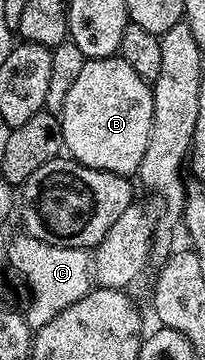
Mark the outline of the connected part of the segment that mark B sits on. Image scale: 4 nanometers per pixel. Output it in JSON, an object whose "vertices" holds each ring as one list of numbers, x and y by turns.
{"vertices":[[120,55,87,59,76,83,68,90,60,114,65,152,81,165,93,169,118,173,122,177,137,174,140,159,144,159,144,151,148,148,153,110,154,91,151,82,140,79,140,75,136,75,136,71,132,71,132,67,128,67,128,63]]}

